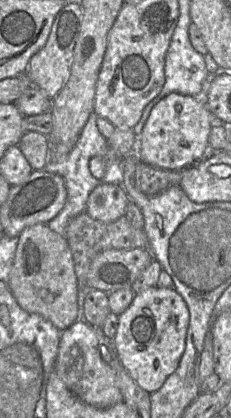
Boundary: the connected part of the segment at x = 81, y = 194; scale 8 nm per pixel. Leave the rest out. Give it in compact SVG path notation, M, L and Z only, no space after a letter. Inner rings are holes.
M91 112L89 118L72 150L62 158L51 159L49 145L47 150L47 163L45 170L61 175L64 178L67 189L67 199L63 209L50 220L47 225L56 233L64 236L64 231L68 223L77 215L86 212L86 205L89 194L102 183L123 184L122 159L117 156L113 149L108 145L107 139L103 137L97 127L97 117L95 112ZM94 156L101 156L105 159L105 175L102 179L95 178L89 170L89 161Z

